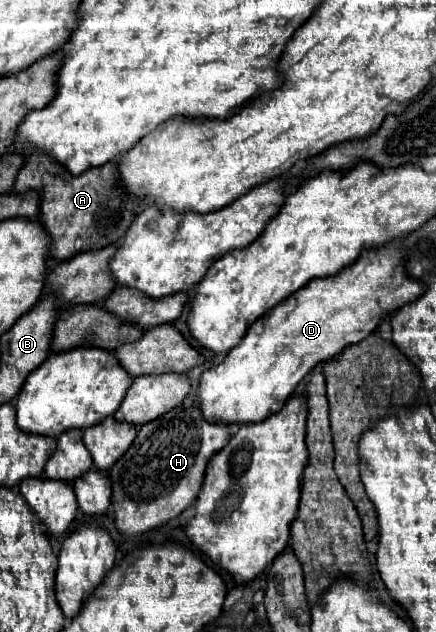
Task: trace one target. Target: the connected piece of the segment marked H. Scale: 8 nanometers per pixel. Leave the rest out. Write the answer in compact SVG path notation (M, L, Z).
M180 404L168 414L140 426L138 436L128 448L128 452L110 468L114 522L120 534L138 536L180 516L196 500L208 460L216 452L220 452L228 440L230 440L228 426L210 426L210 422L206 422L204 416L198 412L196 404Z

